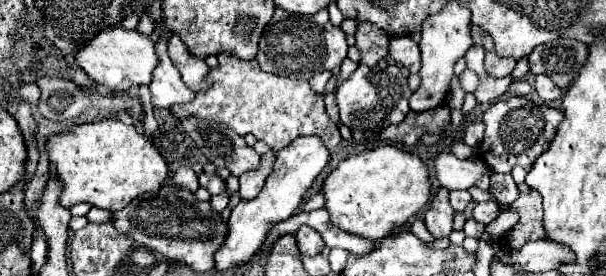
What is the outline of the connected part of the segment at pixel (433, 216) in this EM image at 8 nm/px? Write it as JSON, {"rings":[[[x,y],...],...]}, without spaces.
{"rings":[[[439,188],[425,212],[425,226],[433,238],[449,238],[453,232],[453,208],[449,204],[449,190]]]}

